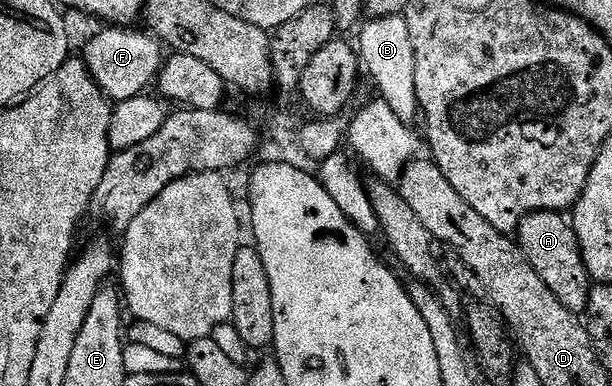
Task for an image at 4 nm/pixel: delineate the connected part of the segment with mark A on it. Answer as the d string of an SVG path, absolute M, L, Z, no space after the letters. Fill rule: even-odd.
M534 212L519 224L517 243L529 266L537 270L541 282L545 282L545 286L553 292L553 298L557 298L557 302L561 302L561 306L565 306L570 312L586 313L587 299L593 281L583 264L579 239L575 237L574 223L566 215L558 212Z

